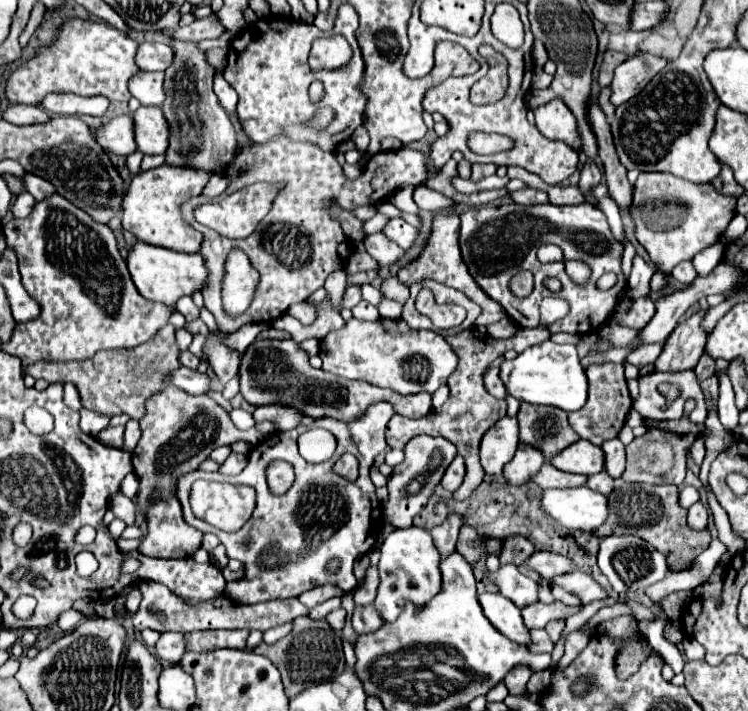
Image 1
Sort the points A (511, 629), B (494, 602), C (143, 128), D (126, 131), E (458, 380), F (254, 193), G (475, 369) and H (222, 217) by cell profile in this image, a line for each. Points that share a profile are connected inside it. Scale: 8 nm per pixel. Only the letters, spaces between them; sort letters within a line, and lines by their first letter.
A B
C
D
E G
F H

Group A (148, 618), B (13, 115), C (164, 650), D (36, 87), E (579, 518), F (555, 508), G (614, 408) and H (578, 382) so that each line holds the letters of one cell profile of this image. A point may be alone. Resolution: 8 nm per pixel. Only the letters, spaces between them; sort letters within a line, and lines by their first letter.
A
B
C
D
E F
G
H

